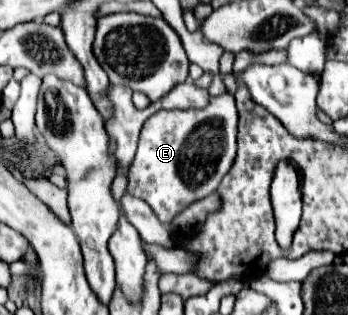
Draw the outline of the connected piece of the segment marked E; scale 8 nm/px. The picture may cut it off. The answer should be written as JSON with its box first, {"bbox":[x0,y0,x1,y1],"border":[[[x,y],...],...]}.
{"bbox":[128,92,238,224],"border":[[[228,92],[218,98],[210,98],[210,106],[202,110],[160,110],[158,114],[150,116],[146,126],[142,128],[136,158],[130,164],[128,194],[148,202],[158,220],[162,224],[170,224],[178,212],[182,212],[192,202],[212,194],[218,188],[220,180],[230,170],[236,156],[236,126],[238,110],[234,98]]]}

